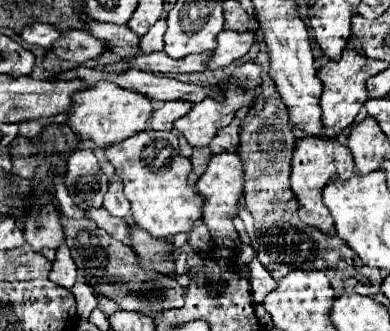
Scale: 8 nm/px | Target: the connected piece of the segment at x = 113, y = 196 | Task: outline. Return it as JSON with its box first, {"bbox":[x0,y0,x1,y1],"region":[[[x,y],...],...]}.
{"bbox":[103,175,129,217],"region":[[[117,175],[113,177],[113,181],[109,185],[109,191],[105,195],[103,207],[111,215],[117,215],[117,217],[125,217],[125,213],[129,213],[129,201],[123,195],[123,183],[121,183],[121,179]]]}

